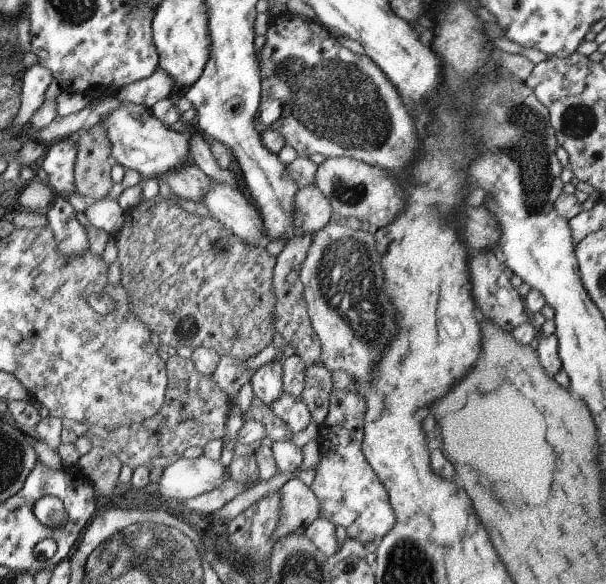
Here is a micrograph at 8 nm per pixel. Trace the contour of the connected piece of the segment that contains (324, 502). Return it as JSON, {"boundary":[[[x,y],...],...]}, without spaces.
{"boundary":[[[354,384],[343,390],[332,390],[328,398],[328,414],[319,425],[316,439],[320,458],[309,488],[318,498],[320,517],[326,518],[334,527],[342,526],[346,538],[364,545],[384,538],[384,534],[392,530],[396,518],[382,482],[362,455],[366,400],[356,394],[356,387]]]}

